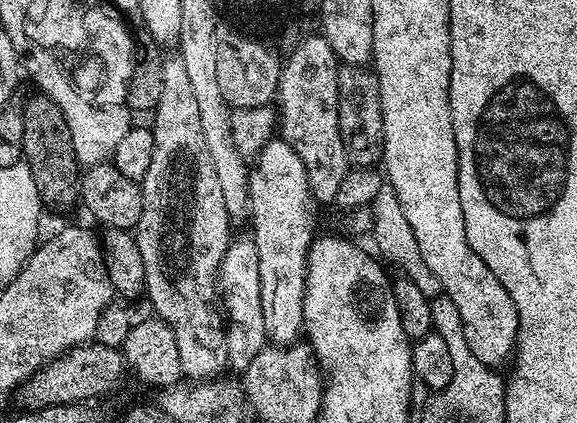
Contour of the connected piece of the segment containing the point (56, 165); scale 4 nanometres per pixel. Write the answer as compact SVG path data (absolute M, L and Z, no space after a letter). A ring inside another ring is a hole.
M36 94L23 104L21 113L23 118L23 146L21 155L31 174L34 175L35 186L41 196L41 203L46 209L69 208L79 200L79 161L76 158L75 148L72 146L71 132L68 129L67 119L48 96Z

